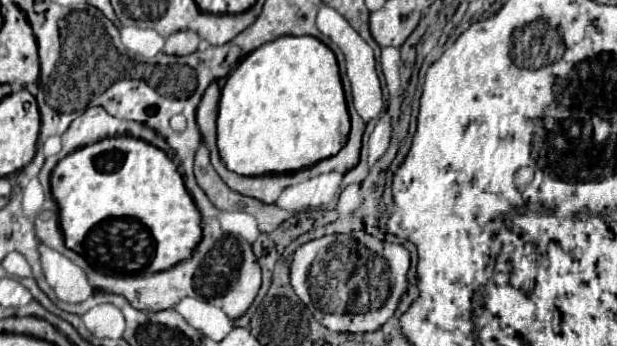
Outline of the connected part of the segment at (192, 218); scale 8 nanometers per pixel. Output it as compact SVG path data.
M106 137L66 155L52 171L52 195L60 209L60 227L66 247L82 255L88 265L104 275L136 277L166 271L188 259L202 239L200 213L184 187L176 165L158 147L130 137Z

